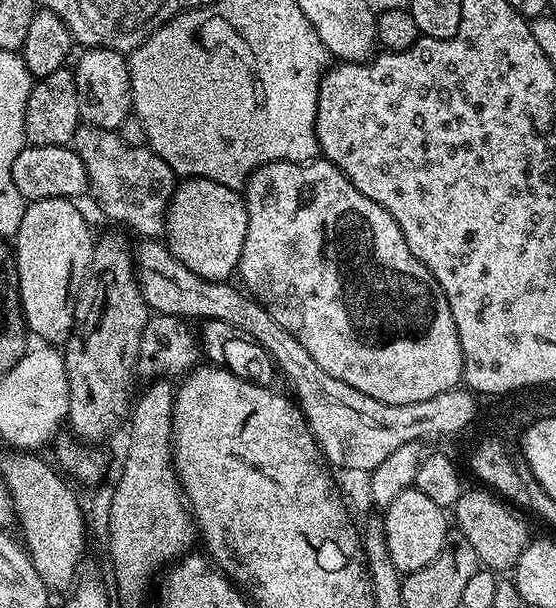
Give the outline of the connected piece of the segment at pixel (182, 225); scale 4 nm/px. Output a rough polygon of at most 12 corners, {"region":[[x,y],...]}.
{"region":[[215,180],[178,181],[164,245],[195,276],[234,277],[245,199]]}

